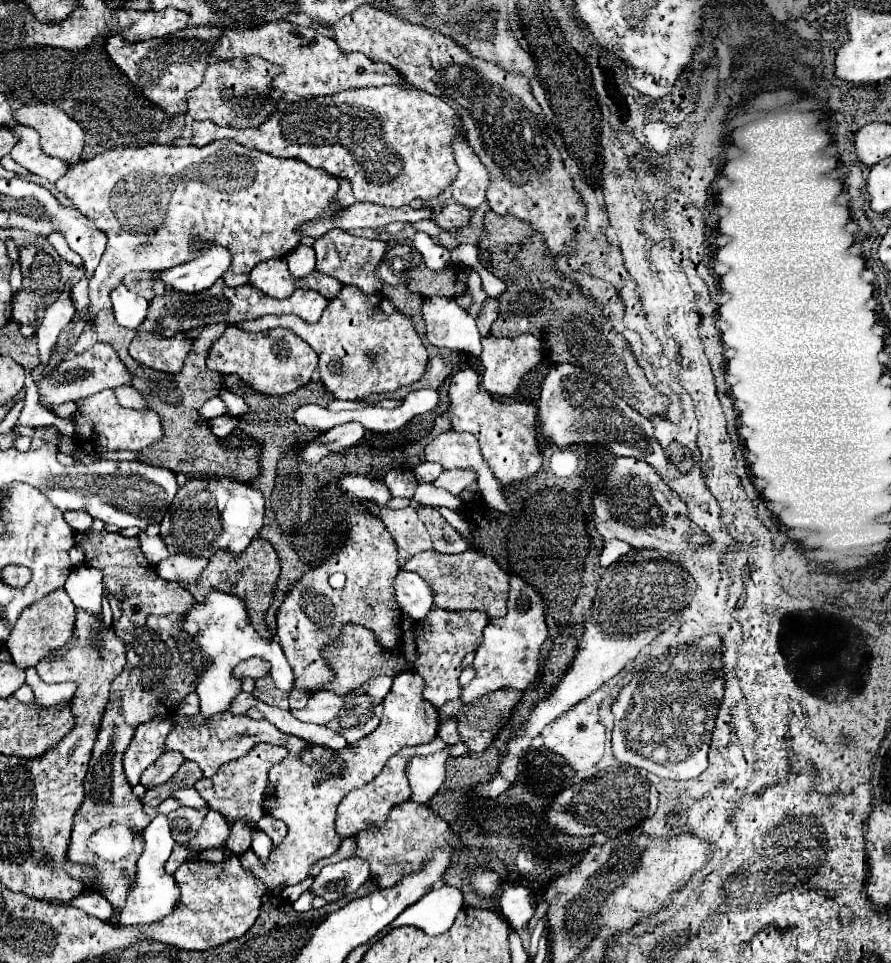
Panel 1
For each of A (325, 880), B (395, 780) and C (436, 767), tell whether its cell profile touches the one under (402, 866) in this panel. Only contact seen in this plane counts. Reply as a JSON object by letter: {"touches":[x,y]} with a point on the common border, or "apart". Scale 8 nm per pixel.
{"A":{"touches":[367,863]},"B":{"touches":[384,819]},"C":{"touches":[418,801]}}

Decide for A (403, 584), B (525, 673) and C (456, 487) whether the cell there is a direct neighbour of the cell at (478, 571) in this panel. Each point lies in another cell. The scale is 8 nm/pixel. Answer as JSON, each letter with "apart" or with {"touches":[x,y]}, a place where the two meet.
{"A":{"touches":[423,579]},"B":{"touches":[505,602]},"C":"apart"}

